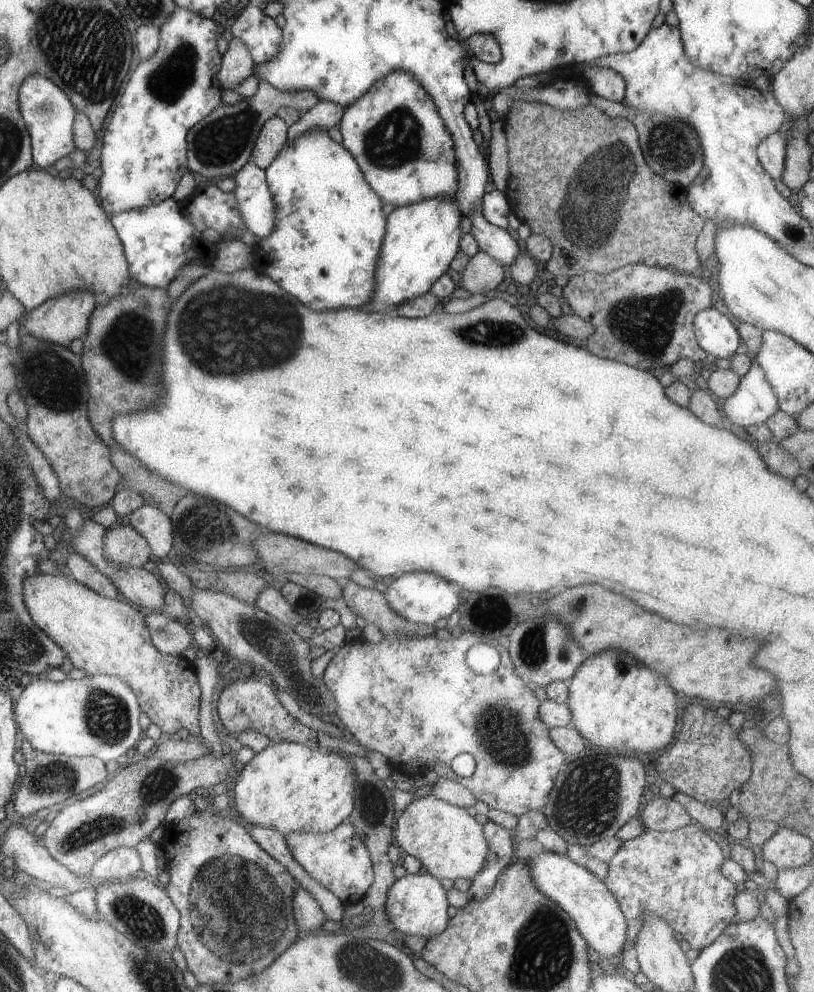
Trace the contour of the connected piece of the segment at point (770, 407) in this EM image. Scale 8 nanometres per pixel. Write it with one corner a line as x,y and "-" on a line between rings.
754,362
751,363
750,370
741,377
738,388
724,400
721,406
724,414
744,429
765,423
780,410
779,400
767,381
763,368

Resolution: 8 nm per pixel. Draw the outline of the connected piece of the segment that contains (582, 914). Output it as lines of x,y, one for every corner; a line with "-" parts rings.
543,851
538,853
538,856
524,861
527,862
536,888
575,920
589,947
594,948
597,954
606,959
620,953
625,955
627,918
618,899
601,878
582,866
581,862
576,863
568,856
560,856
553,852

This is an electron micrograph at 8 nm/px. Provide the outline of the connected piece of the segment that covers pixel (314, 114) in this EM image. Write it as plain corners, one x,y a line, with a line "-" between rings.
330,100
318,102
309,111
300,116
299,120
288,127
288,142
294,142
303,133
312,127
320,127
329,129
335,125
339,125
344,112
341,104

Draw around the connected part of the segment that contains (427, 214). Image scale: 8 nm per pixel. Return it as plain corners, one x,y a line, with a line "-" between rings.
455,196
448,199
434,197
396,207
387,216
386,232
375,268
376,288
371,298
372,310
377,312
386,306
397,307
432,288
458,254
462,236
459,224
463,217

